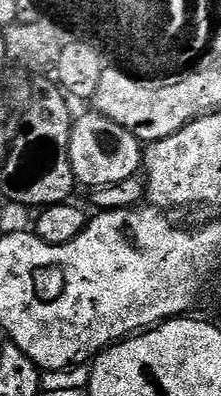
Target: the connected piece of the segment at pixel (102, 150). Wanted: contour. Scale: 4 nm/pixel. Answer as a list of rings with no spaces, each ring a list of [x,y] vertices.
[[[89,111],[85,117],[77,116],[72,126],[72,138],[70,139],[70,163],[74,167],[74,175],[81,186],[90,185],[93,190],[99,190],[105,186],[123,185],[133,180],[135,173],[142,169],[142,143],[126,127],[118,127],[110,119],[106,119],[101,113]]]

